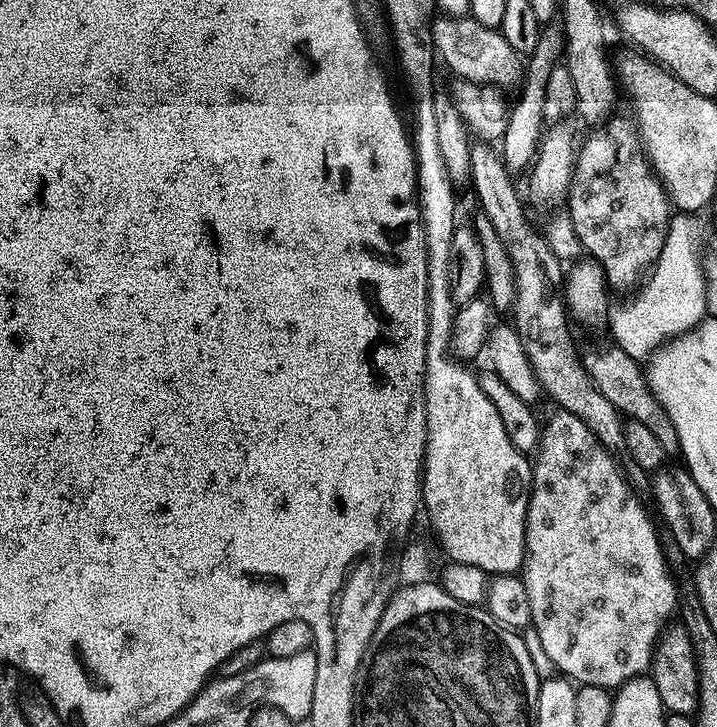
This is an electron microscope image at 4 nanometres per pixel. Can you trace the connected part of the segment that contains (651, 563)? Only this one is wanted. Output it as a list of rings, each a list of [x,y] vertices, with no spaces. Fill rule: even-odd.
[[[556,410],[554,412],[553,416],[548,421],[545,419],[542,424],[540,443],[534,456],[532,470],[532,496],[528,499],[528,525],[526,526],[522,579],[526,586],[526,594],[530,598],[531,627],[536,628],[536,636],[540,639],[540,648],[544,651],[545,658],[550,663],[556,664],[555,671],[557,673],[563,674],[577,685],[593,684],[615,690],[627,680],[645,675],[649,671],[652,650],[657,637],[661,634],[662,625],[669,619],[667,616],[671,612],[673,615],[674,609],[677,607],[678,584],[677,581],[672,581],[672,576],[668,573],[670,565],[664,559],[664,551],[660,548],[658,528],[648,521],[647,510],[640,505],[639,498],[628,489],[628,484],[624,481],[619,466],[616,465],[617,457],[600,444],[598,438],[587,428],[581,418],[566,411]]]

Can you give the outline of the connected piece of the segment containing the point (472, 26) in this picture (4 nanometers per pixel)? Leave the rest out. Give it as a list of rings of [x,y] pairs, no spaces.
[[[436,18],[432,22],[432,43],[435,51],[448,63],[454,76],[471,84],[489,86],[501,84],[508,88],[519,81],[521,57],[506,42],[503,34],[494,28],[482,26],[471,18]]]

